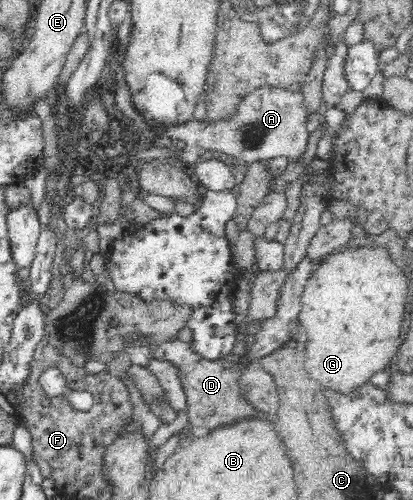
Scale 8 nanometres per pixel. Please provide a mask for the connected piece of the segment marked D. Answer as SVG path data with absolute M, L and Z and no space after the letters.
M178 340L165 342L157 347L150 348L155 359L165 361L168 359L174 363L179 372L185 393L186 405L189 415L189 425L205 425L207 429L217 429L245 421L248 419L267 419L267 413L263 413L246 400L242 394L239 379L241 360L239 363L229 363L225 357L217 359L201 358L190 343L182 343Z

